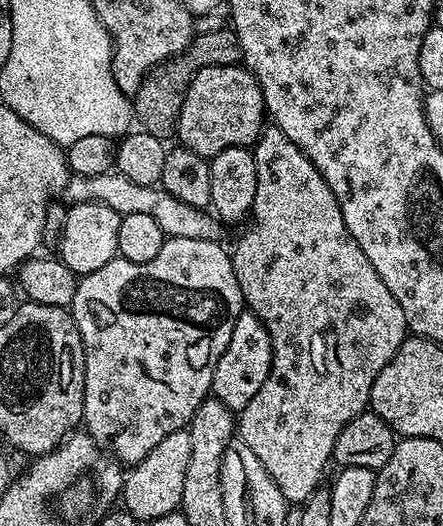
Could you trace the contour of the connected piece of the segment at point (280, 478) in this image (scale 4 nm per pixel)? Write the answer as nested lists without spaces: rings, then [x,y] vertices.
[[[271,124],[259,135],[259,141],[255,143],[253,153],[257,164],[257,196],[251,214],[253,219],[255,218],[255,223],[240,236],[239,243],[236,244],[235,250],[230,251],[230,255],[233,272],[243,293],[246,309],[257,315],[269,332],[273,344],[273,360],[265,384],[261,384],[261,392],[257,392],[257,396],[249,400],[244,410],[238,411],[237,438],[238,441],[246,444],[249,452],[253,452],[253,456],[257,456],[257,460],[261,460],[265,472],[269,472],[277,488],[281,488],[285,500],[289,504],[295,504],[295,502],[302,504],[311,497],[313,491],[320,489],[322,482],[319,481],[327,470],[327,462],[329,466],[332,461],[333,444],[337,444],[337,436],[341,436],[341,428],[345,428],[345,424],[349,424],[353,416],[364,413],[368,409],[373,380],[377,380],[381,368],[385,368],[385,364],[393,360],[397,348],[401,348],[403,341],[409,337],[409,331],[405,312],[401,312],[401,304],[393,300],[393,292],[385,288],[385,280],[377,276],[377,268],[373,268],[373,264],[369,264],[369,256],[361,252],[361,244],[357,244],[357,240],[345,226],[345,216],[341,212],[337,196],[331,191],[321,172],[317,172],[317,168],[307,159],[305,152],[301,152],[301,148],[297,148],[297,144],[293,144],[293,140],[285,136],[285,132],[281,132]]]

